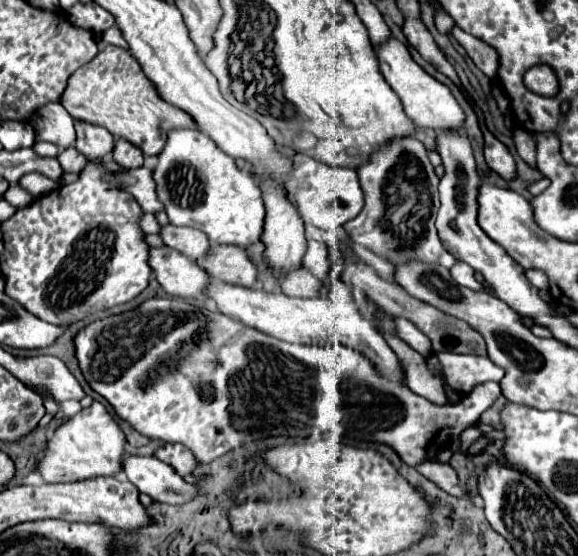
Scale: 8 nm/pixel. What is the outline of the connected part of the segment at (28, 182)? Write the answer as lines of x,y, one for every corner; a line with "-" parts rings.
26,173
19,180
19,185
24,187
32,197
42,197
42,193
50,193
50,189
56,189
58,183
48,179
42,173

